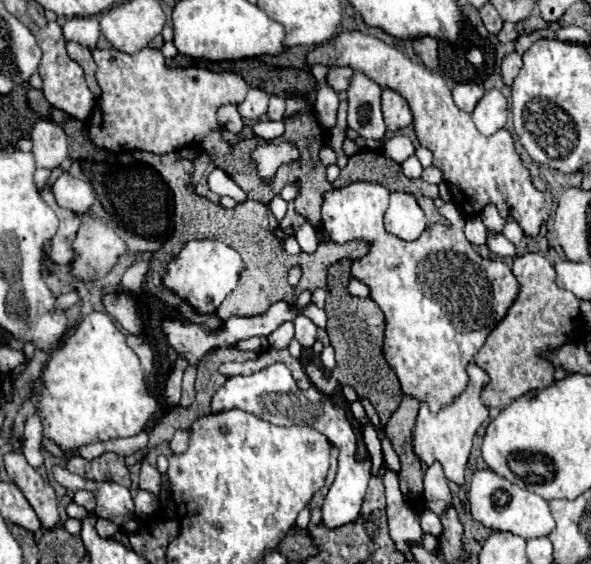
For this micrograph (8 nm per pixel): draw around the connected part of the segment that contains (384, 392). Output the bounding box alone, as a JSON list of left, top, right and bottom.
[324,260,404,430]

